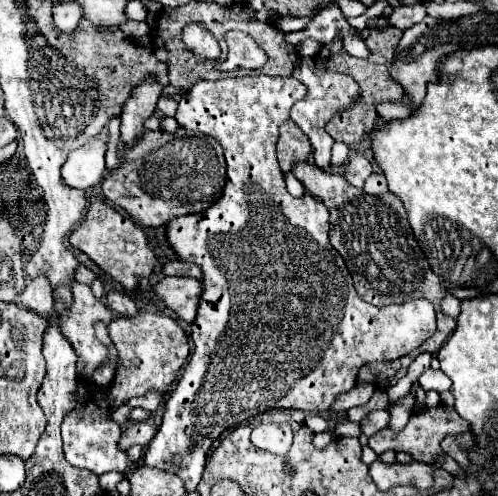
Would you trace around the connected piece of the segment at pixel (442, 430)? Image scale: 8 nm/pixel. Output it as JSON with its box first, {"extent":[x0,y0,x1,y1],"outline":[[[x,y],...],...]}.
{"extent":[369,405,471,463],"outline":[[[439,405],[435,409],[417,409],[413,413],[413,419],[409,419],[409,423],[405,425],[405,429],[401,429],[399,433],[393,433],[393,429],[385,427],[383,431],[375,433],[369,437],[369,447],[381,455],[385,451],[405,451],[409,453],[413,459],[417,461],[423,461],[423,463],[431,463],[435,457],[443,455],[443,449],[441,449],[441,441],[447,433],[459,433],[459,431],[471,431],[471,425],[461,419],[457,415],[457,411],[449,405]]]}

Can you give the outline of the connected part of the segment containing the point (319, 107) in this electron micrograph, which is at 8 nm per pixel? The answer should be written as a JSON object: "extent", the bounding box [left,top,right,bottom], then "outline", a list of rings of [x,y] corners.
{"extent":[291,57,359,171],"outline":[[[299,57],[293,77],[297,77],[303,85],[307,85],[307,97],[303,101],[297,101],[291,109],[291,119],[303,129],[303,133],[309,137],[311,147],[313,147],[313,163],[327,171],[331,167],[331,147],[333,147],[333,137],[329,137],[329,133],[325,131],[325,123],[339,111],[339,109],[347,109],[353,103],[357,103],[357,95],[359,95],[359,85],[353,81],[353,77],[345,75],[345,73],[337,73],[337,71],[329,71],[325,69],[325,65],[321,63],[321,59],[315,57]]]}

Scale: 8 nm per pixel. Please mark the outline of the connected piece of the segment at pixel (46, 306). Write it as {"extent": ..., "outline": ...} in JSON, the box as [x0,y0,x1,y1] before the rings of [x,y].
{"extent":[21,277,53,315],"outline":[[[35,277],[21,293],[21,305],[39,315],[53,313],[53,289],[47,277]]]}

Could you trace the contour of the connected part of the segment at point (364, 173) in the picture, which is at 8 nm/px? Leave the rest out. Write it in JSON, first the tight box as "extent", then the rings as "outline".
{"extent":[343,153,373,187],"outline":[[[353,153],[353,155],[349,157],[349,163],[345,165],[343,177],[345,177],[351,185],[355,185],[355,187],[363,187],[365,179],[367,179],[371,173],[373,173],[371,161],[365,159],[365,157],[359,155],[359,153]]]}

